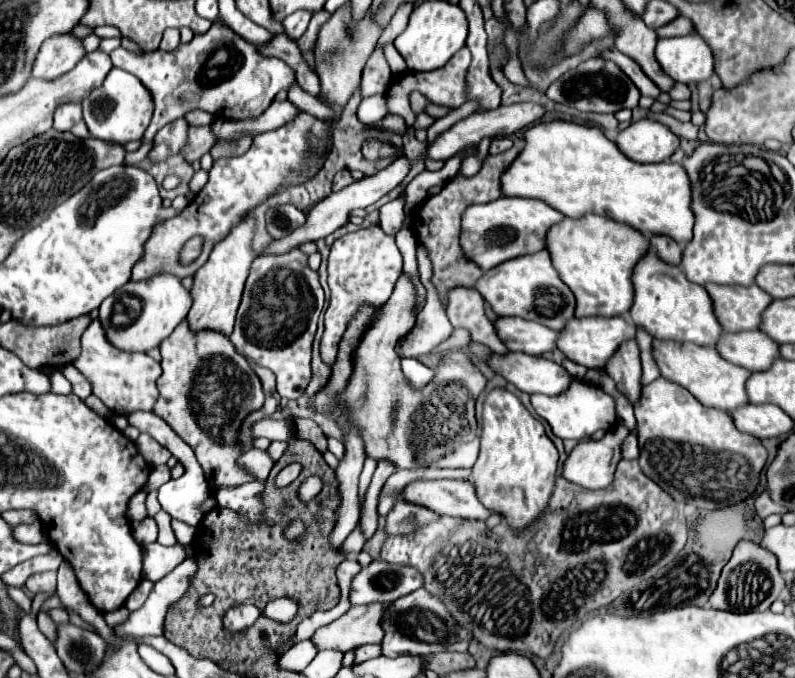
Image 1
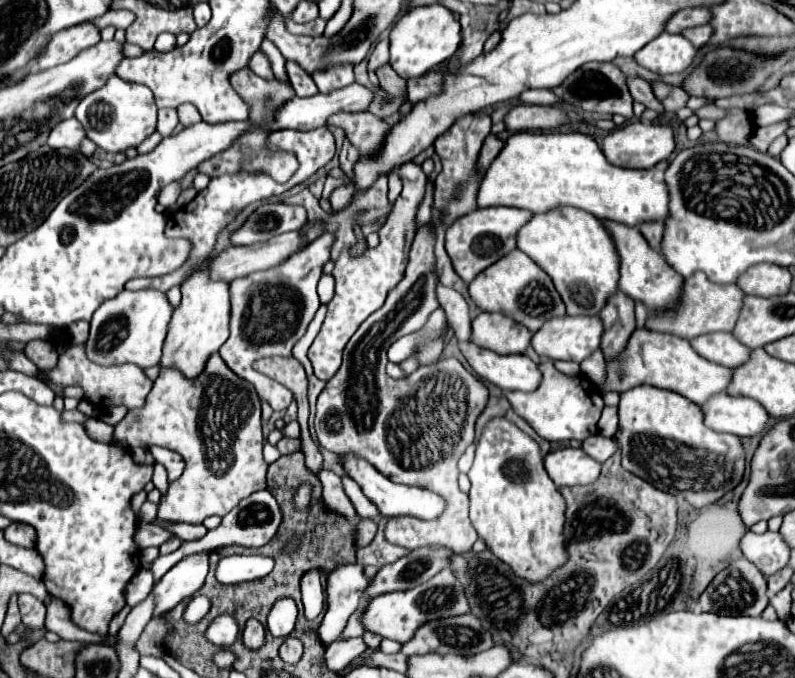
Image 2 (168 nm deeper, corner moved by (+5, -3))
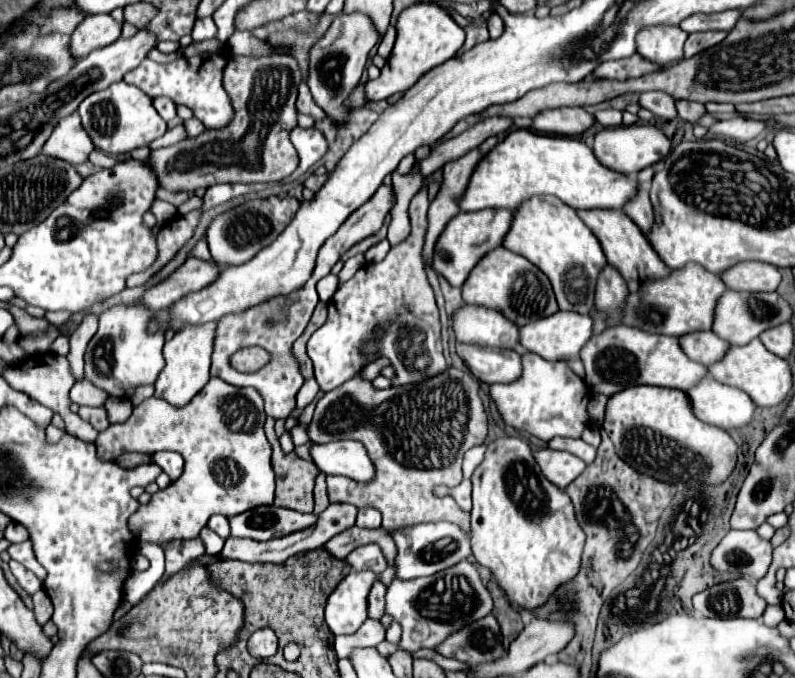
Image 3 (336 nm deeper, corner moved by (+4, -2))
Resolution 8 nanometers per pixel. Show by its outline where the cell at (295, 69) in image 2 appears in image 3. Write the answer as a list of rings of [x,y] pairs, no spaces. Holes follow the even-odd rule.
[[[302,82],[302,84],[300,84],[300,94],[298,94],[298,102],[296,102],[296,106],[298,106],[298,110],[300,110],[302,114],[308,114],[308,116],[310,116],[310,118],[314,118],[316,122],[320,122],[322,118],[326,118],[324,110],[322,110],[322,108],[318,108],[318,106],[316,106],[316,102],[312,100],[312,94],[310,94],[310,90],[308,90],[306,82]]]

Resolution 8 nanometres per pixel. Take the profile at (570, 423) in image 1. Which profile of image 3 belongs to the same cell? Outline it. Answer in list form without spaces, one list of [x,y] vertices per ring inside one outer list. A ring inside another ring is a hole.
[[[526,352],[522,356],[522,376],[510,384],[492,384],[490,386],[490,398],[494,400],[504,424],[516,428],[516,430],[526,430],[528,434],[548,442],[554,436],[564,436],[564,438],[580,438],[580,434],[584,432],[586,424],[588,424],[588,400],[590,400],[590,390],[584,384],[584,380],[580,380],[566,362],[550,362],[540,358],[538,354]]]

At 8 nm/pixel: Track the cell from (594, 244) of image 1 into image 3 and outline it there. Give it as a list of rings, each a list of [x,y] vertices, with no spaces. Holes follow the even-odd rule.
[[[530,198],[526,206],[518,206],[514,212],[514,226],[510,226],[510,234],[502,246],[522,254],[550,278],[560,310],[588,314],[594,308],[594,286],[600,270],[606,266],[606,256],[576,210],[558,202],[558,198]]]

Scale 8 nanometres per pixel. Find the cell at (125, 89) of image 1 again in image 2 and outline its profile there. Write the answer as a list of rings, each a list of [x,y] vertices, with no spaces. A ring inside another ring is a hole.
[[[111,75],[107,79],[107,83],[85,95],[75,111],[75,117],[81,121],[87,137],[101,149],[117,153],[117,151],[125,151],[129,147],[137,147],[145,137],[149,137],[155,131],[155,123],[157,123],[157,107],[155,107],[155,99],[149,87],[139,85],[139,83],[131,83],[131,81],[123,81],[117,75]]]

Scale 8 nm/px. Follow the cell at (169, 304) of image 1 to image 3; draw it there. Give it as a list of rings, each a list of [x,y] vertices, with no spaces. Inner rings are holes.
[[[120,304],[100,316],[100,326],[86,348],[86,378],[112,398],[124,398],[130,388],[154,384],[162,372],[164,334],[146,334],[152,312],[140,304]]]

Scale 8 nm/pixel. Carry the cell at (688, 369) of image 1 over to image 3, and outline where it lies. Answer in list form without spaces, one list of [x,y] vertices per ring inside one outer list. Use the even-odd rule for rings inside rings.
[[[614,326],[606,328],[602,334],[594,334],[594,338],[590,338],[590,342],[586,342],[582,348],[580,358],[586,368],[586,384],[604,396],[612,396],[628,386],[638,384],[688,390],[708,374],[706,366],[690,360],[682,352],[678,338],[646,334],[630,326]]]

